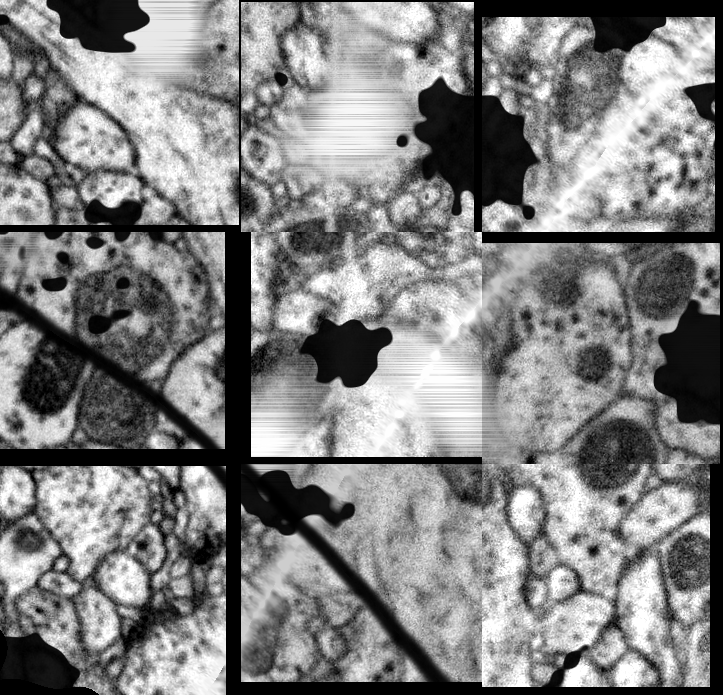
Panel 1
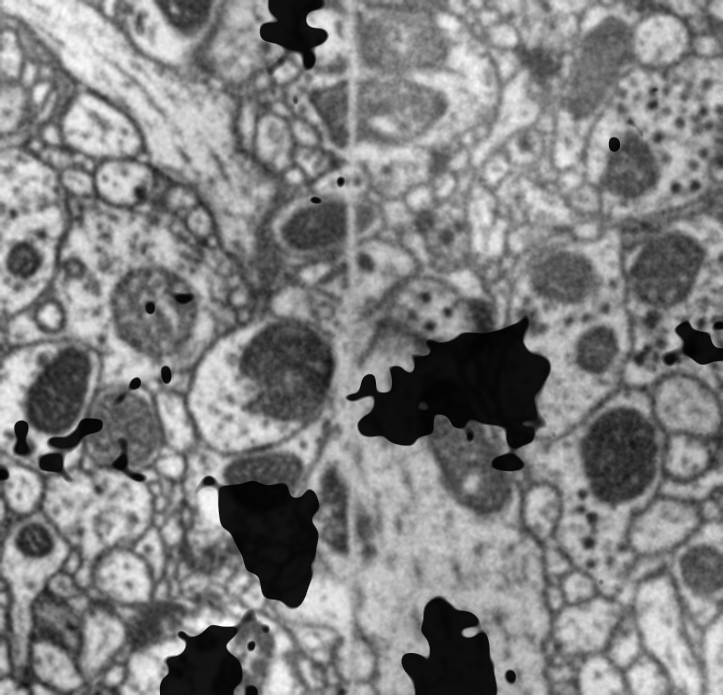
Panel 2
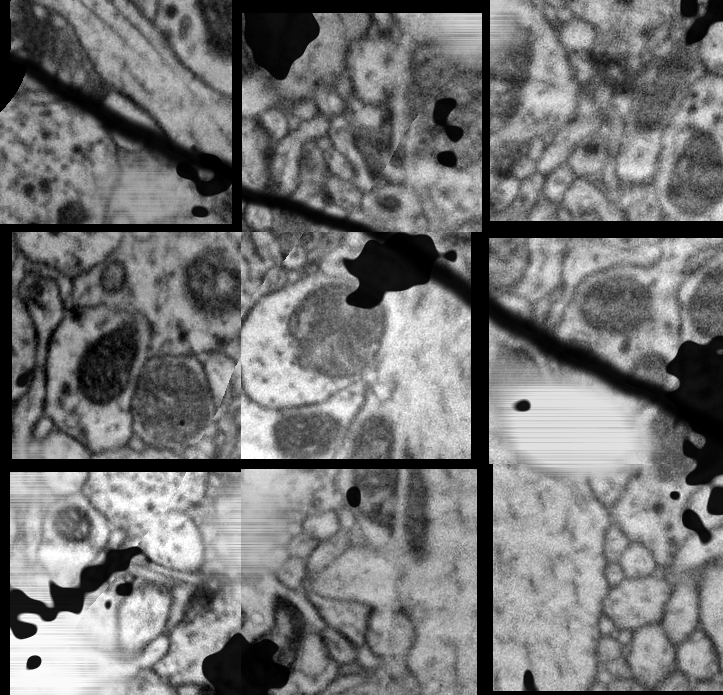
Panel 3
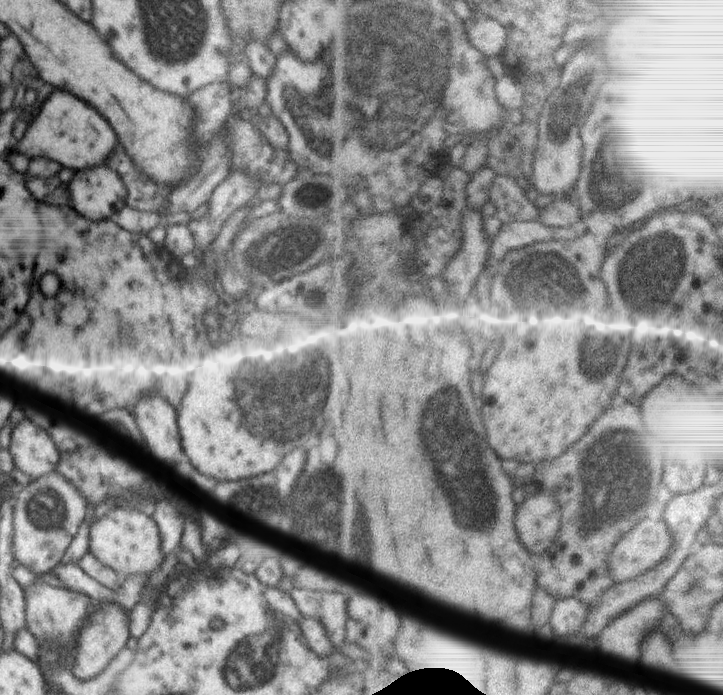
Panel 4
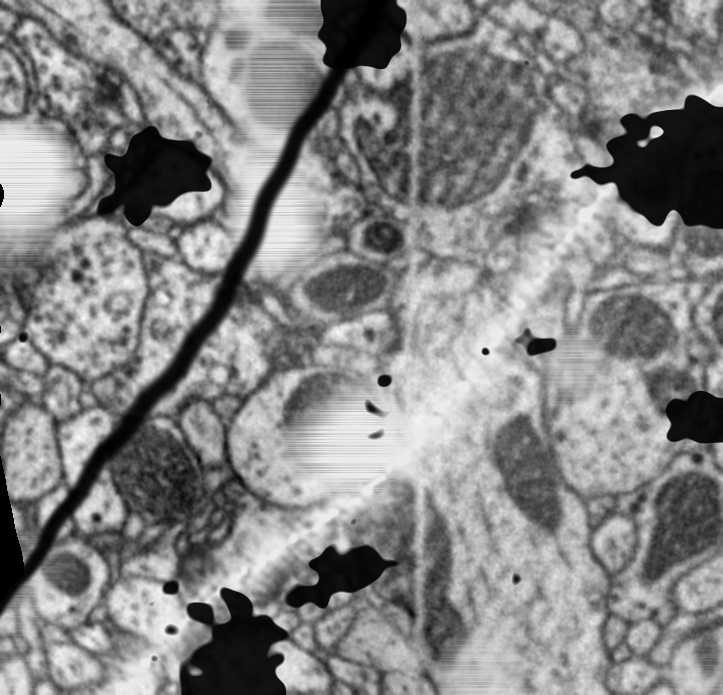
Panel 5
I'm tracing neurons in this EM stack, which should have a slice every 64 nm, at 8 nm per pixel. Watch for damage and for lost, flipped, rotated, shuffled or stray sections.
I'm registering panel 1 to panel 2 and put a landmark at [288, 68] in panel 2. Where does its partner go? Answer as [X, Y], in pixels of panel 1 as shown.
[270, 81]

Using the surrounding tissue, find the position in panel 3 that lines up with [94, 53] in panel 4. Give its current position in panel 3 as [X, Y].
[149, 50]

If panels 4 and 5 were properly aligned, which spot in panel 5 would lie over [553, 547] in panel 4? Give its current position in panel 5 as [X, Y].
[629, 574]

